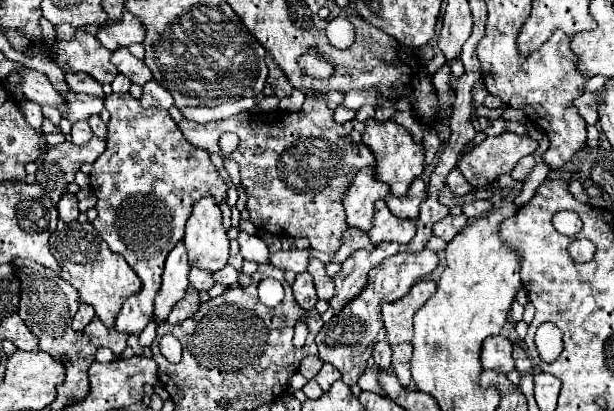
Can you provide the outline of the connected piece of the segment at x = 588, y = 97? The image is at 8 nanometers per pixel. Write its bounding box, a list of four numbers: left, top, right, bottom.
[576,92,598,124]

